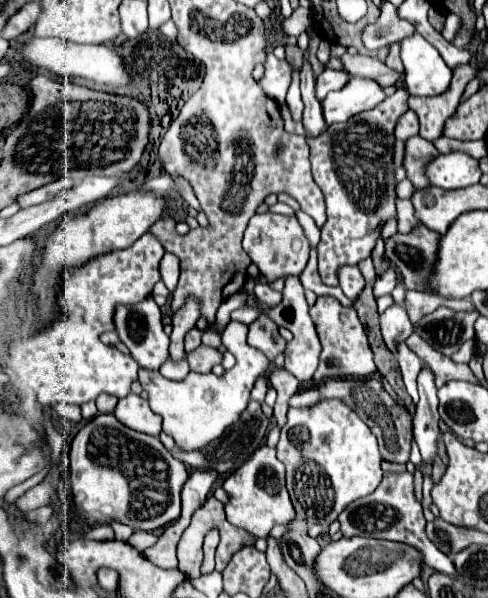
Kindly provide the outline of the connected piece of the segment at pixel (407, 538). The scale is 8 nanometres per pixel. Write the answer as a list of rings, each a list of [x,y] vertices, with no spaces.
[[[407,471],[399,475],[397,473],[385,475],[379,487],[371,495],[349,503],[349,507],[339,515],[339,523],[341,523],[341,531],[345,537],[361,535],[361,537],[377,537],[377,539],[413,545],[429,567],[433,567],[435,571],[447,573],[451,577],[457,577],[457,569],[451,557],[441,553],[425,535],[423,509],[421,509],[421,503],[413,495],[413,475],[409,475]]]

